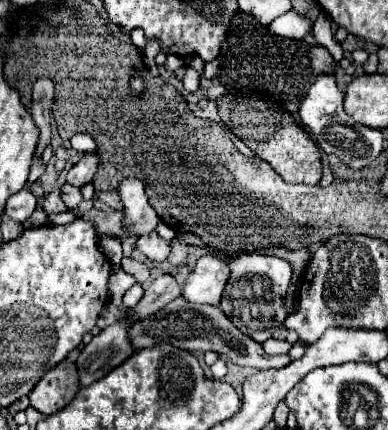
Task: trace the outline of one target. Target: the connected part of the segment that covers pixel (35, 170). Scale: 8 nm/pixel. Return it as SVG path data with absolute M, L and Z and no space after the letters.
M34 155L34 159L30 168L30 173L28 176L28 182L33 183L40 179L40 177L45 172L45 167L43 164L42 157Z

